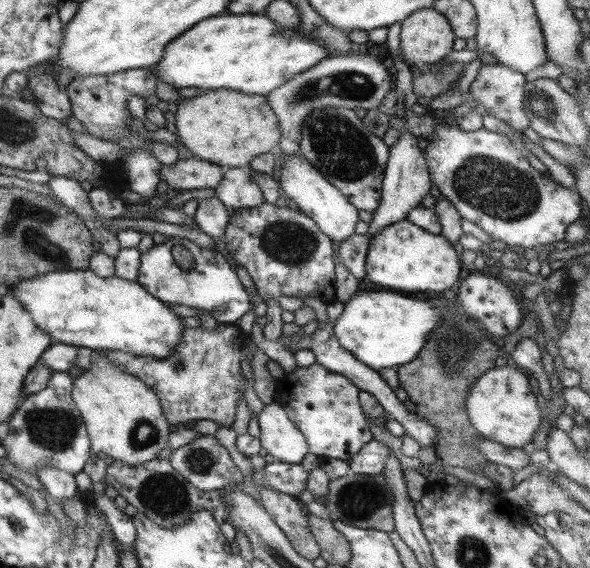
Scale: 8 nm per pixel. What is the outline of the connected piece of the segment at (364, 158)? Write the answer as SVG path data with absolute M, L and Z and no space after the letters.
M344 107L314 109L304 117L300 134L298 155L357 210L373 212L380 203L382 173L389 155L383 139L364 128L354 111Z

